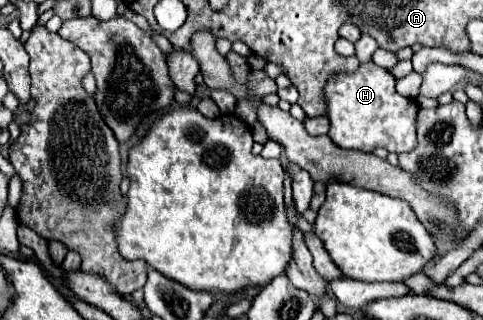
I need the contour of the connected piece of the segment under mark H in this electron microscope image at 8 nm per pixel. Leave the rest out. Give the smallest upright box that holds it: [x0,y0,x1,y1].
[326,63,418,153]

